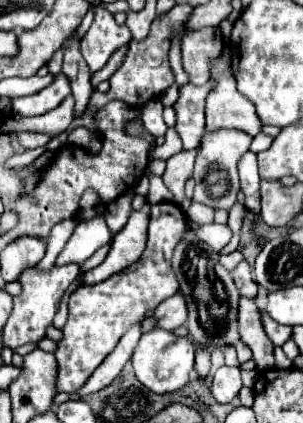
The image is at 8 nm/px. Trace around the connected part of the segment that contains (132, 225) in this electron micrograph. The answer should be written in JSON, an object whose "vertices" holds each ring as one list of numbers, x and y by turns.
{"vertices":[[146,203,140,211,132,211,132,215,130,215,128,223,122,227,122,231,118,231,114,235,112,249,106,255,106,259,98,267,94,267,82,275,84,285,94,285,102,279,108,279,110,275,130,267,132,263,136,263,140,259,140,255,146,247,148,209,150,209,150,205]]}

